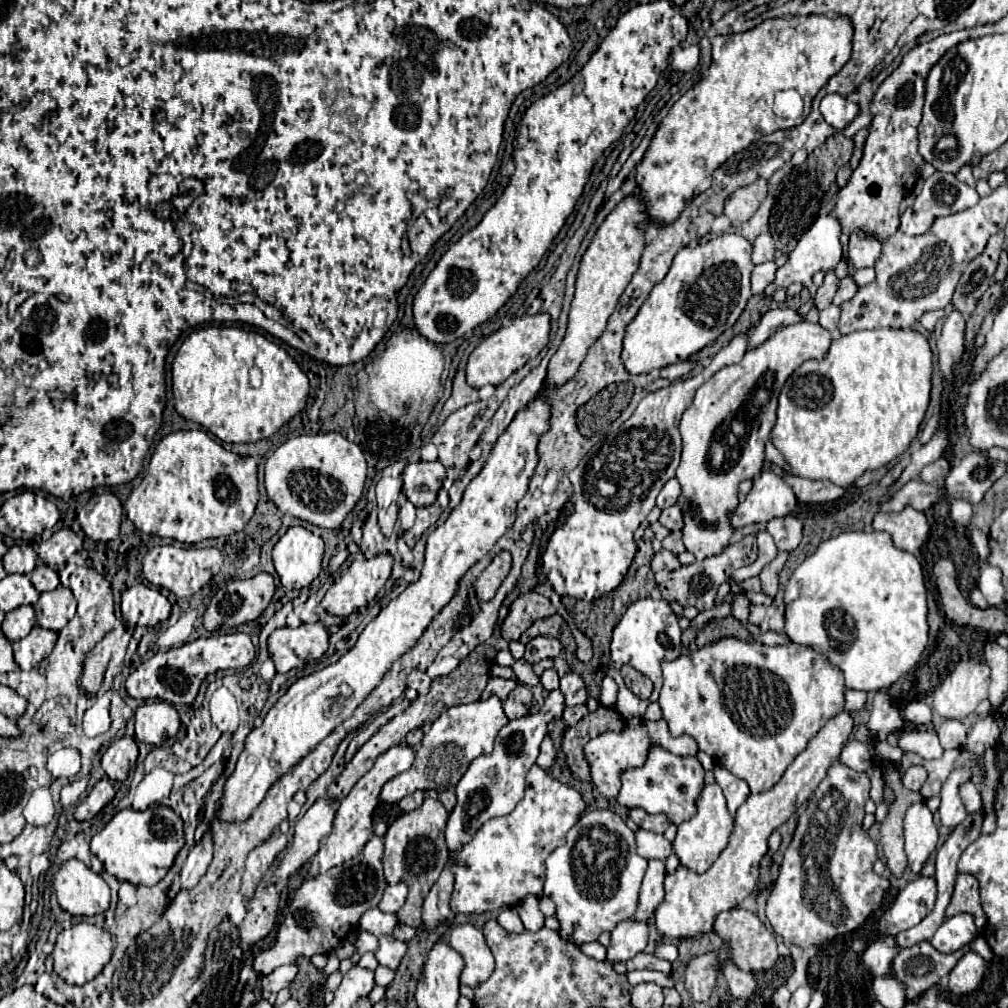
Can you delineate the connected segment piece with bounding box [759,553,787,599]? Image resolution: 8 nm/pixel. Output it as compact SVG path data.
M779 553L763 571L761 571L761 583L763 583L763 593L765 595L769 595L771 599L775 597L775 593L777 593L777 577L779 577L779 571L783 569L783 565L785 565L785 561L787 561L787 553Z

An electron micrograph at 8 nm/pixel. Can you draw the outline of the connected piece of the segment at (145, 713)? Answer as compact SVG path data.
M165 701L143 703L135 711L135 739L147 745L159 745L175 737L181 727L177 709Z

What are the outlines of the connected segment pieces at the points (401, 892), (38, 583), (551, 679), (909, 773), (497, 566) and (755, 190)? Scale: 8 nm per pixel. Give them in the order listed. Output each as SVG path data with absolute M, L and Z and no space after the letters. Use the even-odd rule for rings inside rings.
M397 883L397 885L387 885L383 899L379 903L379 909L383 913L397 913L403 903L407 899L407 885L405 883Z
M39 563L29 577L31 577L31 583L35 585L35 589L39 593L53 591L60 584L59 575L53 569L49 569L45 563Z
M547 669L547 671L541 675L541 685L543 685L547 691L559 689L559 677L557 677L557 671L555 671L555 669Z
M919 765L917 767L909 767L905 771L905 775L903 775L903 785L907 789L911 789L911 791L919 791L921 785L925 783L925 779L927 779L927 773L925 773L923 767L919 767Z
M501 551L495 555L495 559L491 561L491 565L479 575L479 579L475 581L475 593L479 601L491 601L499 589L499 585L503 583L503 579L507 577L511 569L511 555L507 551Z
M757 179L755 183L737 189L729 199L725 201L725 215L731 219L731 225L737 227L751 219L751 215L757 211L757 207L767 197L767 181Z

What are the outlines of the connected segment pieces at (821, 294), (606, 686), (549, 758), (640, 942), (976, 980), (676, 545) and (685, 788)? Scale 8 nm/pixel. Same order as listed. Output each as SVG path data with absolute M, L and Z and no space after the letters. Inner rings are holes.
M833 271L825 273L825 281L823 281L823 285L817 289L815 299L813 299L813 303L815 303L815 307L817 307L819 311L823 311L823 309L827 309L827 307L831 305L833 295L835 295L835 291L837 291L837 283L839 283L839 279L835 277Z
M609 675L603 679L599 701L601 701L601 705L605 705L605 707L615 705L615 701L617 701L617 683L615 683Z
M547 735L545 741L541 743L541 753L539 753L539 757L537 757L537 765L543 767L543 769L549 769L549 767L553 765L553 761L555 761L555 749L553 749L551 737Z
M633 919L621 921L613 931L611 931L611 943L607 947L607 961L629 961L637 953L645 951L647 947L647 923L637 923Z
M969 951L959 959L959 963L947 975L947 987L957 995L971 993L979 987L983 973L985 973L983 957L979 957L975 951Z
M671 531L671 533L661 541L661 545L667 547L667 549L671 549L675 555L679 555L679 553L685 551L683 545L681 545L681 531Z
M651 747L647 763L639 769L629 769L621 775L621 791L617 795L619 805L627 809L643 809L649 815L665 813L667 819L675 825L681 825L683 821L689 821L693 813L697 813L697 799L703 789L703 775L705 769L701 767L697 757L677 757L661 747Z

